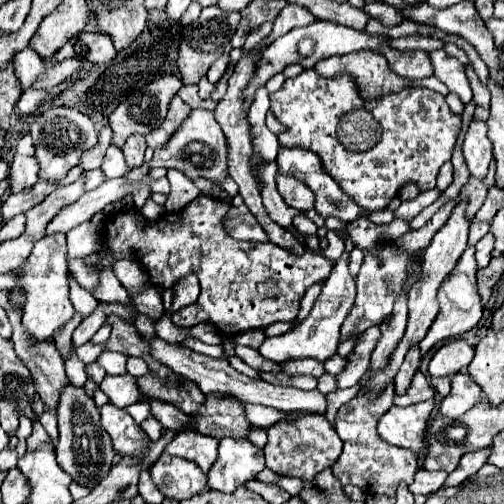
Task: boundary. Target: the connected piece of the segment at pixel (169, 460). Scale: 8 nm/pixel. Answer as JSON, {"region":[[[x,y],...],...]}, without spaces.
{"region":[[[163,452],[149,468],[157,488],[175,500],[191,498],[193,494],[205,490],[205,474],[193,462],[181,460]]]}

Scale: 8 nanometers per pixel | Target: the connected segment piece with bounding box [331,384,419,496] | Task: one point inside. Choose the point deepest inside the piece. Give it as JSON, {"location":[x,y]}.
{"location":[367,461]}

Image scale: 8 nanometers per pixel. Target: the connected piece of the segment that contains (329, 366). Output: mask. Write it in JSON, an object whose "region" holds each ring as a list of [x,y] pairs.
{"region":[[[333,354],[331,358],[327,358],[325,362],[323,362],[323,366],[325,366],[325,372],[329,372],[329,374],[333,374],[333,376],[337,376],[341,370],[343,370],[343,366],[347,364],[347,360],[345,358],[341,358],[339,354]]]}

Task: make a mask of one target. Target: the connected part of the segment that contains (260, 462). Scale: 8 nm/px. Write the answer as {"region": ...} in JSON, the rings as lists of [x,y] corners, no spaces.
{"region":[[[223,438],[219,442],[219,454],[211,470],[207,472],[207,488],[231,494],[243,486],[247,478],[255,478],[265,468],[263,450],[249,440]]]}

